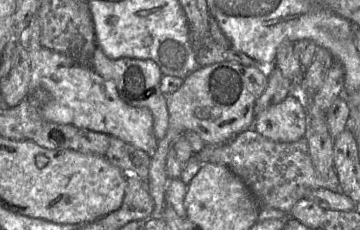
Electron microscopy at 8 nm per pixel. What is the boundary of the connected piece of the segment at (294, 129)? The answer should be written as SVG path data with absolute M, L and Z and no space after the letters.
M298 91L259 113L252 129L274 142L291 143L304 138L307 129L307 106Z

